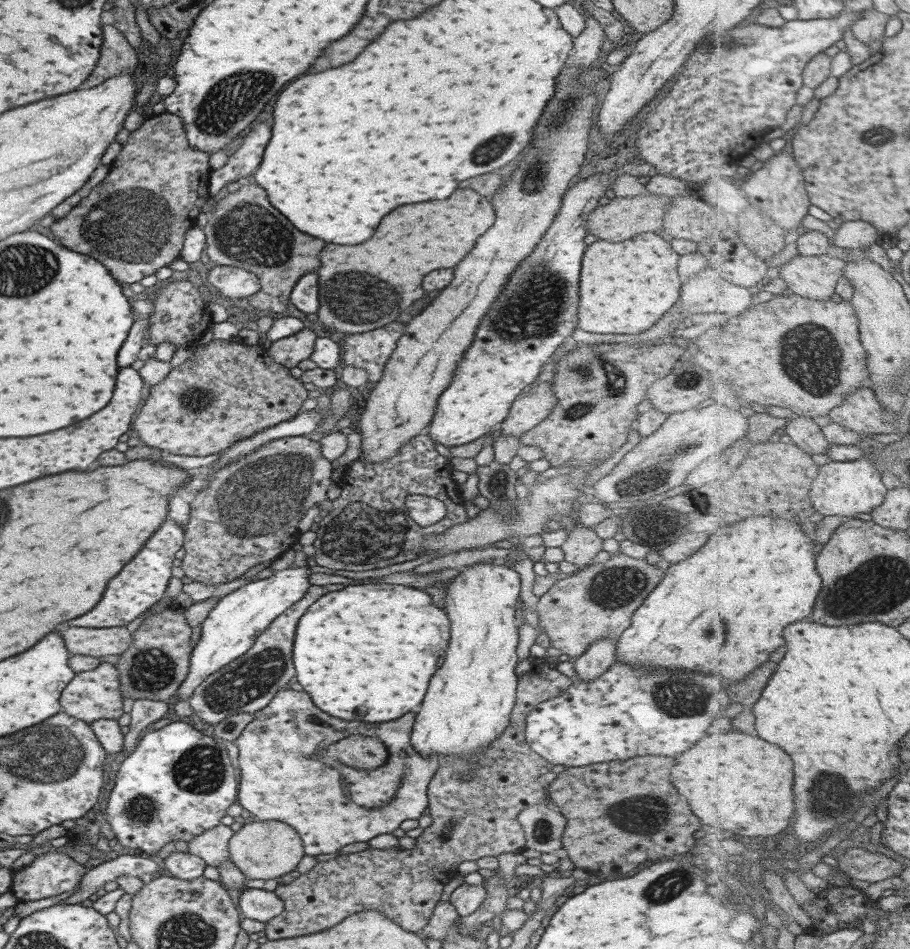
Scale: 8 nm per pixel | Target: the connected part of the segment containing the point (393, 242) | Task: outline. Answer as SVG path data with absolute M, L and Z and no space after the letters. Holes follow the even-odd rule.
M455 190L453 196L445 200L395 208L379 222L377 230L369 240L365 240L365 244L355 244L353 248L327 244L321 250L321 265L316 271L317 320L304 320L304 328L313 332L316 338L325 338L325 332L330 328L355 335L380 328L393 320L406 325L440 292L423 292L419 286L421 278L431 270L455 266L469 252L481 232L491 226L491 222L493 208L483 196L473 190ZM395 288L405 296L405 300L416 300L403 312L399 310L401 296Z

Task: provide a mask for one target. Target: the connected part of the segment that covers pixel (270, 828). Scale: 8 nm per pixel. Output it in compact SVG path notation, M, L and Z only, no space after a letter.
M275 820L244 824L228 840L228 859L253 880L269 880L287 874L295 870L303 855L302 842L295 829Z

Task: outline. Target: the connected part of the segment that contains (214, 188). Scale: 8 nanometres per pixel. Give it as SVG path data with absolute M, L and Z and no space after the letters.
M261 122L247 136L243 137L239 148L227 157L223 166L210 172L208 176L209 196L216 195L219 189L229 182L235 182L238 178L251 174L257 168L257 164L261 162L261 154L263 154L263 148L265 148L269 136L271 136L269 124Z

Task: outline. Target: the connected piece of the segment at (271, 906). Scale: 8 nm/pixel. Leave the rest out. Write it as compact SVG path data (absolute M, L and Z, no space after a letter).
M245 888L238 894L233 894L233 900L242 918L257 922L265 923L283 912L283 901L273 891Z

